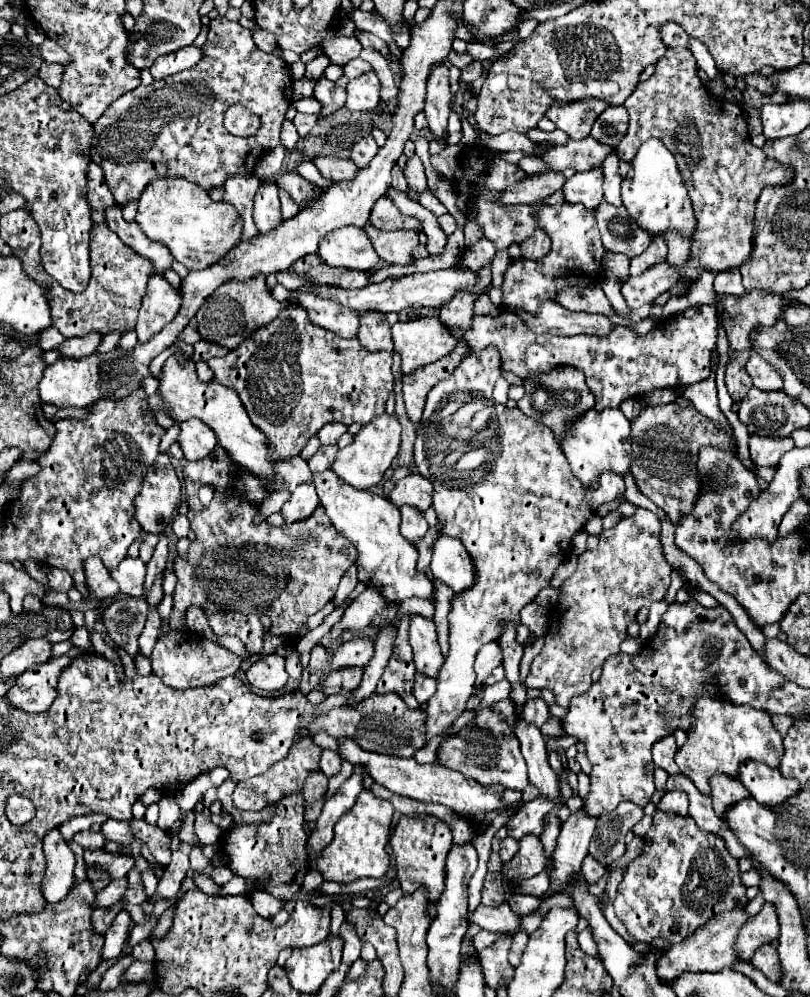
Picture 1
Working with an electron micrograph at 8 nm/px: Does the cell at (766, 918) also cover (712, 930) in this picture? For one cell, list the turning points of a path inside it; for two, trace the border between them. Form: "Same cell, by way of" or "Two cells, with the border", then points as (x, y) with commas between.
Two cells, with the border (740, 960), (735, 945), (737, 944), (741, 927), (751, 919), (751, 916)

